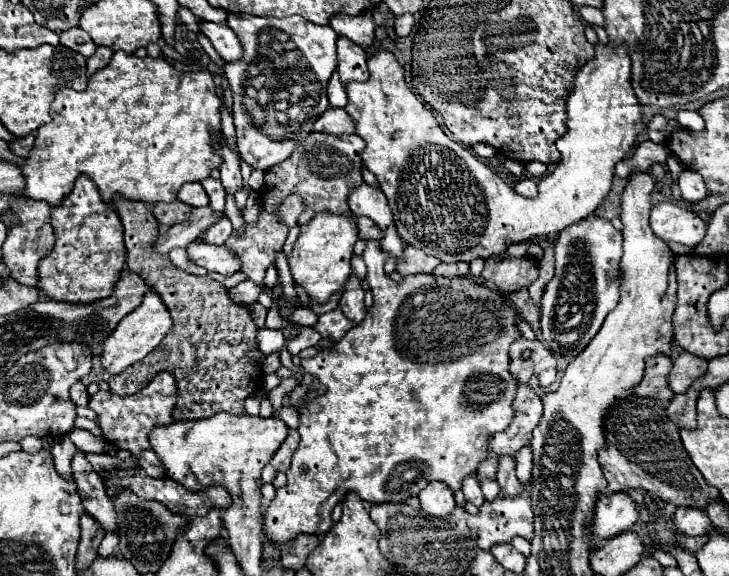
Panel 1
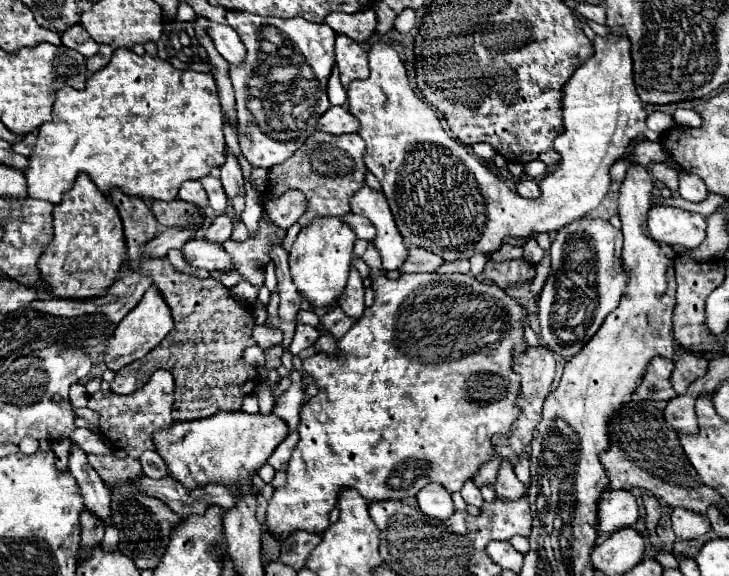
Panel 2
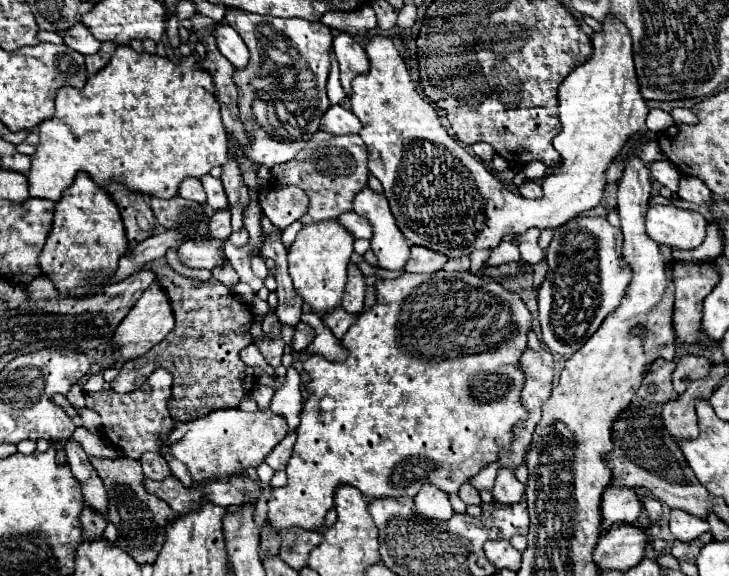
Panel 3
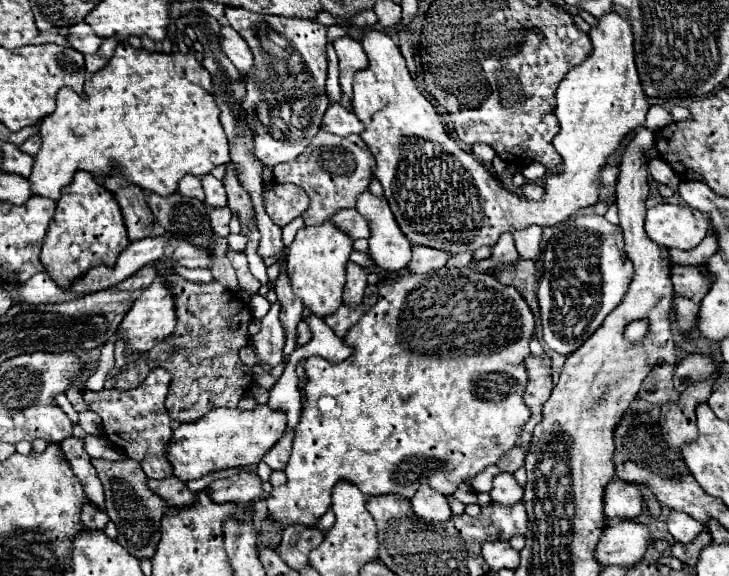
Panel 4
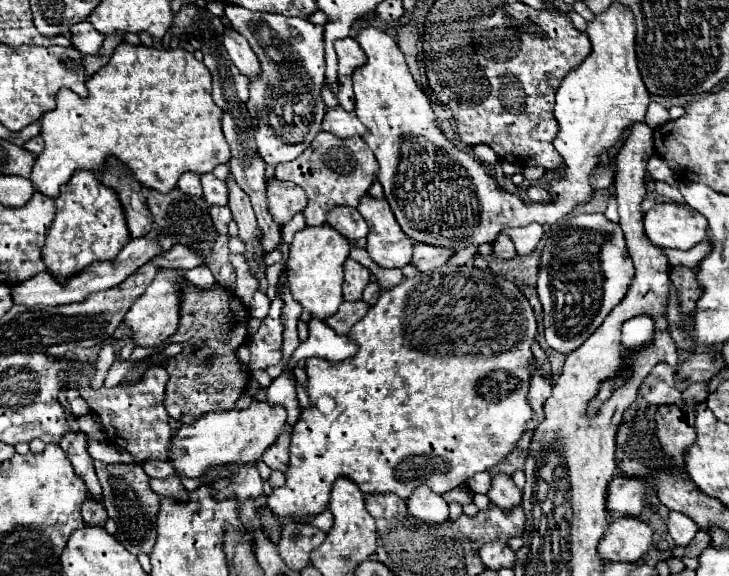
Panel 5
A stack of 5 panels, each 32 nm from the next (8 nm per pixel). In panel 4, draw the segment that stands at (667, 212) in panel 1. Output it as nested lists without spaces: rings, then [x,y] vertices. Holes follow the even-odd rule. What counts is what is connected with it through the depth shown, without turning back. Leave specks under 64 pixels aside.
[[[660,202],[646,211],[645,231],[652,242],[666,248],[692,250],[708,234],[708,220],[690,206]]]

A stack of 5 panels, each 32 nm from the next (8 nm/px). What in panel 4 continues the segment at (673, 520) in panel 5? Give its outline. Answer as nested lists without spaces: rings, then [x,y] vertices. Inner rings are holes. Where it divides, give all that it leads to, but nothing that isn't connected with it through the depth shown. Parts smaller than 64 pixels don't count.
[[[672,510],[670,518],[668,518],[668,530],[670,530],[670,534],[674,536],[676,542],[688,544],[688,542],[692,542],[696,538],[696,534],[700,534],[704,530],[704,526],[696,524],[696,520],[686,516],[684,512]]]

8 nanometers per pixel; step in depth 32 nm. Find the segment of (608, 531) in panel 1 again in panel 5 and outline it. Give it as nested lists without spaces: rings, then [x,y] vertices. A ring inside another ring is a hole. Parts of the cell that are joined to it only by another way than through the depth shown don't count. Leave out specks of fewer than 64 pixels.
[[[614,476],[608,486],[608,512],[618,512],[620,516],[638,516],[646,506],[646,478]]]

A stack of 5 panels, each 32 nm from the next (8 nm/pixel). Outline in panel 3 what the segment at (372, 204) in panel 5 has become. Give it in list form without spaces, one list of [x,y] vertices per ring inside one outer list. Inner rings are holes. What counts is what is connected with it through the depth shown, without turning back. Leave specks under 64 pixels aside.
[[[364,188],[364,192],[354,200],[354,212],[368,218],[372,224],[374,236],[370,240],[370,248],[378,266],[386,270],[402,270],[410,258],[410,246],[396,226],[388,200],[382,194],[374,194],[370,188]]]

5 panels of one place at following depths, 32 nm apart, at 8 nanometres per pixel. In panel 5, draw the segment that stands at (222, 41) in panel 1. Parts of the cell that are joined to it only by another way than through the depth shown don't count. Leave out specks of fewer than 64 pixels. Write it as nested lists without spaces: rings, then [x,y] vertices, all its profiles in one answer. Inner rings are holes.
[[[226,30],[224,36],[224,48],[228,50],[228,56],[232,58],[232,62],[236,64],[236,68],[248,78],[248,80],[256,80],[262,72],[260,62],[254,54],[254,50],[250,48],[248,40],[240,34],[236,34],[234,30]]]

